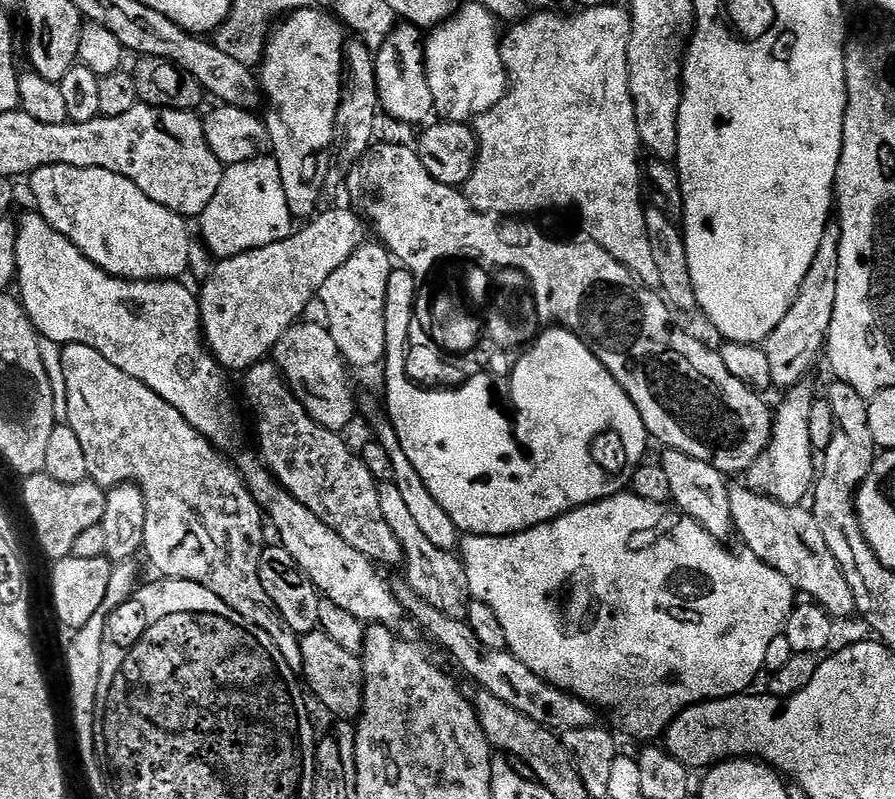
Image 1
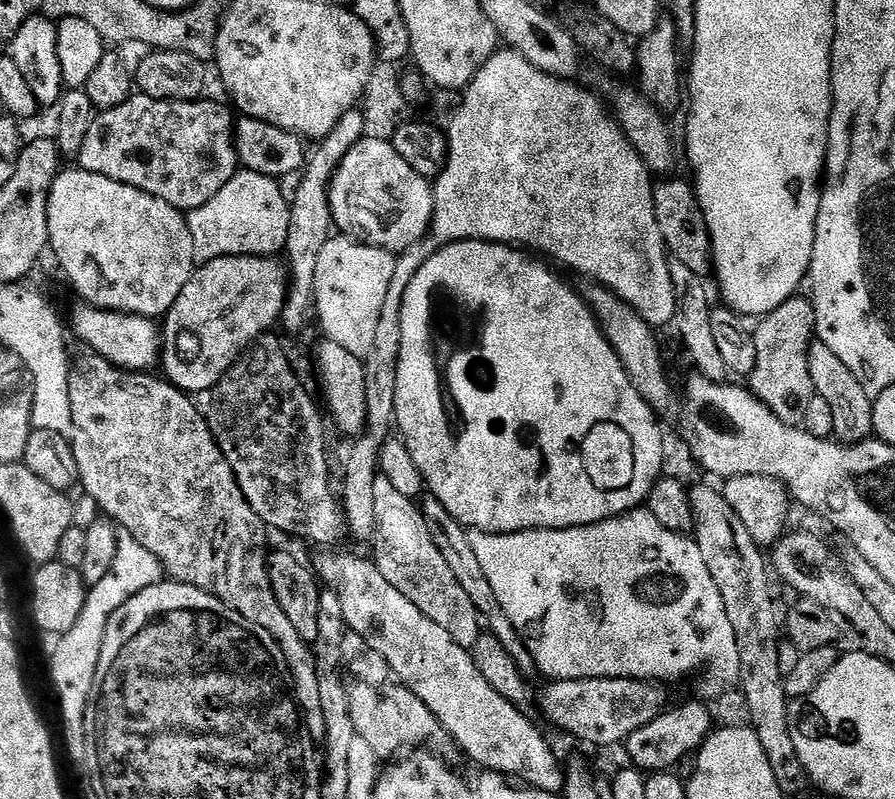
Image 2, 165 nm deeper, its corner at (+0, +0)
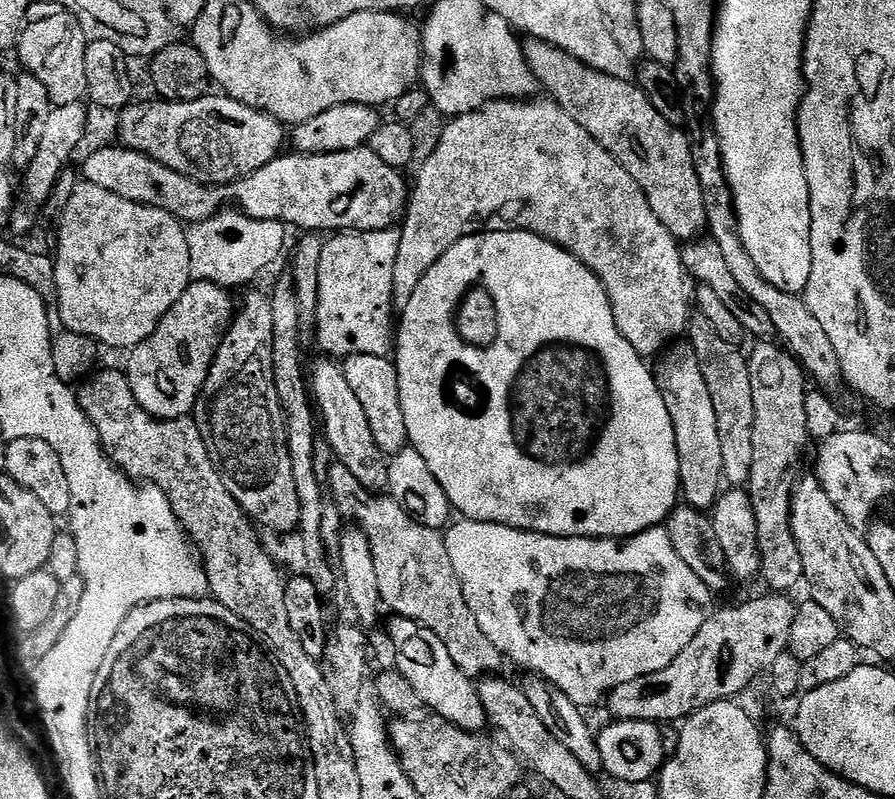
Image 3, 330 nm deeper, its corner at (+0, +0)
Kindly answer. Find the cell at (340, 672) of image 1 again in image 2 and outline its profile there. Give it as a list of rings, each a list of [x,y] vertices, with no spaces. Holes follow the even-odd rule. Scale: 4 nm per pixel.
[[[353,683],[350,694],[350,716],[354,718],[357,736],[369,744],[370,750],[382,762],[391,761],[399,752],[420,750],[432,746],[435,740],[445,739],[446,733],[436,715],[429,710],[426,702],[403,686],[385,686],[381,689],[365,684]]]

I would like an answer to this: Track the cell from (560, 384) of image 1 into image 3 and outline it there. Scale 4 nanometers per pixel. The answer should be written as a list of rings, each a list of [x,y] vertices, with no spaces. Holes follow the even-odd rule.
[[[505,230],[479,232],[450,246],[450,250],[426,270],[426,278],[418,282],[410,302],[406,302],[399,313],[398,331],[394,336],[394,363],[398,370],[409,445],[422,454],[442,490],[446,490],[446,498],[450,498],[453,509],[463,519],[505,524],[543,536],[623,540],[661,527],[677,507],[681,495],[678,446],[675,445],[674,424],[659,393],[653,369],[644,365],[647,364],[645,357],[639,356],[634,346],[630,346],[617,330],[612,304],[600,279],[585,264],[578,262],[574,254],[562,250],[554,242],[532,232]]]

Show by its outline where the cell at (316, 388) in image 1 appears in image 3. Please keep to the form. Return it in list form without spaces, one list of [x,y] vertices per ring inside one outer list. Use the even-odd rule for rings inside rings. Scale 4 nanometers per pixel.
[[[354,354],[343,361],[342,367],[346,382],[350,382],[350,390],[354,390],[358,402],[362,402],[362,410],[366,410],[370,431],[374,433],[374,442],[378,442],[384,455],[391,458],[409,447],[406,414],[402,414],[402,398],[395,363],[388,356]]]

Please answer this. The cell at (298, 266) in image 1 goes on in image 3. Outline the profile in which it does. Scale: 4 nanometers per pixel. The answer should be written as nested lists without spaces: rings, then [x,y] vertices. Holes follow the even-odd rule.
[[[196,280],[174,302],[172,309],[158,322],[154,334],[131,349],[126,367],[128,385],[142,410],[159,420],[177,420],[188,416],[204,389],[220,339],[228,331],[234,315],[233,293],[229,289]]]

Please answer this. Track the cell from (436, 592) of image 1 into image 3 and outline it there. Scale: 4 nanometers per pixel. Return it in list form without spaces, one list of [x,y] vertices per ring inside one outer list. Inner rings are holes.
[[[339,462],[333,463],[329,468],[326,488],[330,493],[331,503],[339,508],[349,521],[354,522],[355,527],[360,528],[370,542],[370,554],[374,554],[374,571],[378,577],[381,605],[387,611],[389,608],[392,614],[413,620],[415,624],[421,624],[423,628],[436,634],[442,640],[442,646],[446,648],[450,658],[454,658],[454,666],[458,666],[462,674],[483,678],[489,674],[499,673],[500,667],[506,664],[505,657],[501,656],[494,642],[490,642],[490,638],[482,634],[478,622],[474,622],[474,614],[470,614],[470,606],[466,606],[458,574],[454,574],[454,562],[450,562],[443,535],[437,529],[422,526],[409,512],[402,510],[402,506],[398,506],[398,502],[394,502],[391,496],[363,488],[358,478],[354,478],[354,474],[350,474],[350,470],[346,470],[346,466]]]

